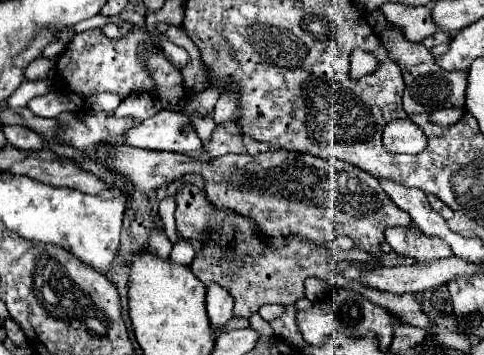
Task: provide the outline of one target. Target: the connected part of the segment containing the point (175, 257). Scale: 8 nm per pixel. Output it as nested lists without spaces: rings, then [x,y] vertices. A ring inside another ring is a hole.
[[[180,239],[174,243],[170,259],[176,263],[182,263],[182,265],[190,265],[194,259],[194,247],[186,239]]]

